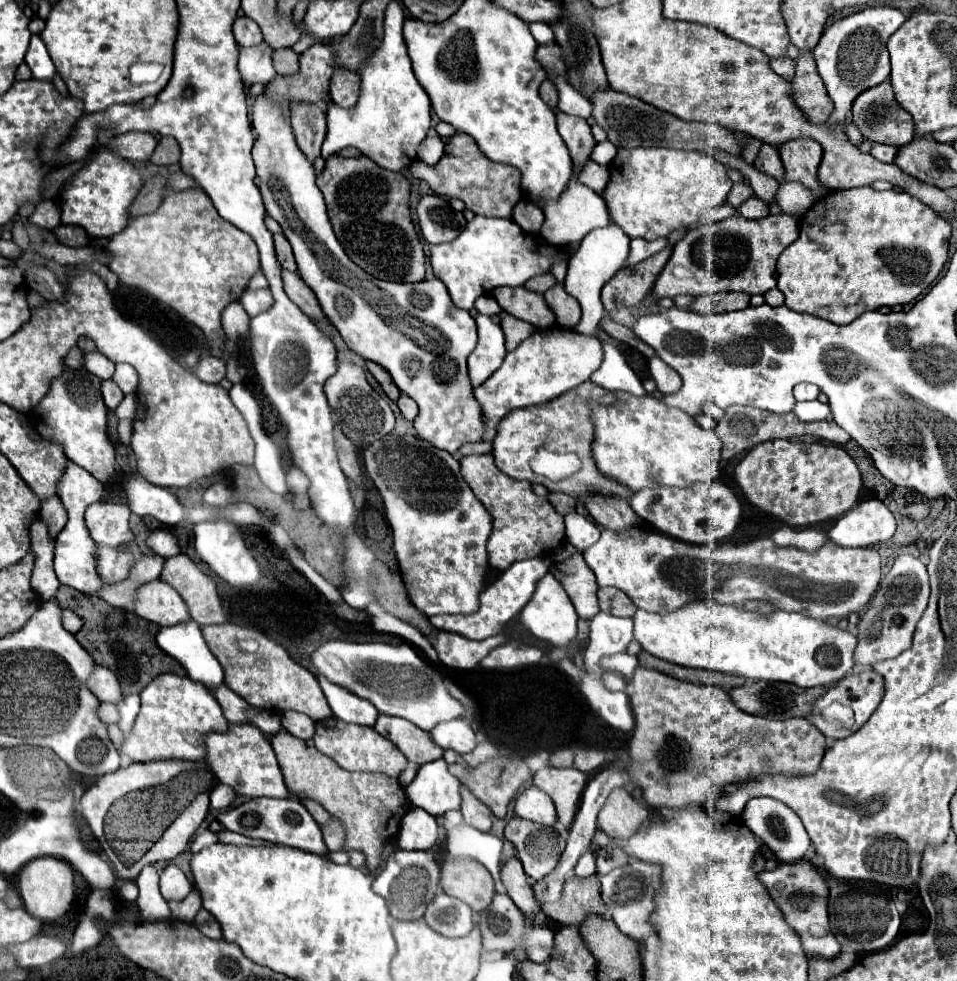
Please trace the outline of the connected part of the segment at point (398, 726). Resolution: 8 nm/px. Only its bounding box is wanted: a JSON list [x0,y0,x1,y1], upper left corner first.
[373,716,431,764]

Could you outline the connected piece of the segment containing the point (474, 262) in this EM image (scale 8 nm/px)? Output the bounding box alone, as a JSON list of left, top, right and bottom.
[431,216,555,310]

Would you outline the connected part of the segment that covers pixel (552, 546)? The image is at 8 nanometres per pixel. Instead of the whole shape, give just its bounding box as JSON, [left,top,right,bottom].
[461,454,565,572]

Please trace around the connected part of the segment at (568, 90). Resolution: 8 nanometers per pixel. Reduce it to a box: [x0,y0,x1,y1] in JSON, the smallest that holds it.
[549,76,591,118]

